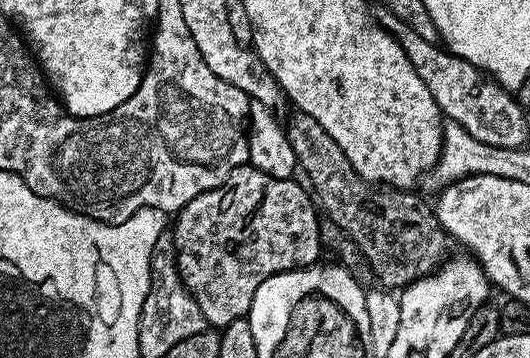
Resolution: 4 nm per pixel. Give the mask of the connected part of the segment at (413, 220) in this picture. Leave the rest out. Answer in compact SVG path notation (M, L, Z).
M297 111L291 114L284 128L298 160L298 169L306 172L305 180L321 212L330 216L329 224L350 238L372 277L374 273L378 280L375 282L391 291L401 291L435 272L447 256L448 237L431 202L429 205L421 201L414 191L395 191L366 181L354 170L352 163L348 163L348 155L340 151L340 143L336 143L312 115Z

